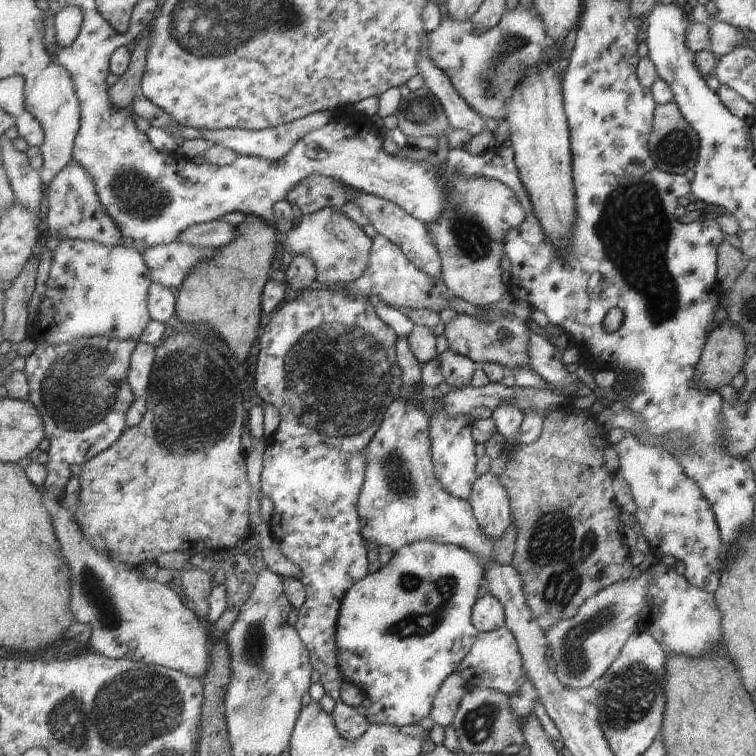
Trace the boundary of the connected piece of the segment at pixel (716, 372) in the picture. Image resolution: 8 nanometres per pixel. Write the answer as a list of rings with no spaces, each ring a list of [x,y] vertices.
[[[727,318],[723,319],[706,336],[705,344],[696,364],[696,373],[700,383],[703,384],[703,388],[709,388],[711,392],[716,392],[721,385],[728,384],[731,377],[742,368],[747,357],[746,350],[742,330],[729,322]]]

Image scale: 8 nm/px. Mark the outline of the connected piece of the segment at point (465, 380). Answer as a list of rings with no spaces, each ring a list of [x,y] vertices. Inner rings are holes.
[[[450,348],[437,358],[440,360],[445,381],[459,389],[469,386],[473,372],[479,368],[478,363]]]

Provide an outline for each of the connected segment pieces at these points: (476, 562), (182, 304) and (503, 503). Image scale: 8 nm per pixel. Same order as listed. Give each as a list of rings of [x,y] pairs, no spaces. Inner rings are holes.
[[[424,540],[400,548],[386,565],[350,588],[338,620],[339,666],[344,678],[365,692],[371,725],[404,727],[431,714],[443,683],[458,672],[480,633],[473,616],[483,578],[484,564],[475,553],[459,545]]]
[[[247,215],[243,224],[239,224],[237,228],[238,237],[231,244],[219,249],[212,259],[197,265],[177,290],[176,316],[185,324],[204,324],[216,330],[229,346],[233,357],[242,361],[251,356],[252,344],[260,338],[262,292],[270,280],[269,272],[277,248],[277,228],[255,215]]]
[[[491,472],[474,482],[469,501],[481,528],[495,541],[514,523],[509,493],[499,476]]]

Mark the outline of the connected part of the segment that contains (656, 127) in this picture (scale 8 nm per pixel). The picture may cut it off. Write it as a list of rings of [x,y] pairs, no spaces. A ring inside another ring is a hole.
[[[671,100],[656,104],[652,114],[652,125],[647,135],[648,155],[651,162],[660,171],[674,175],[683,175],[693,168],[698,157],[698,138],[695,131],[685,122],[678,106]]]

